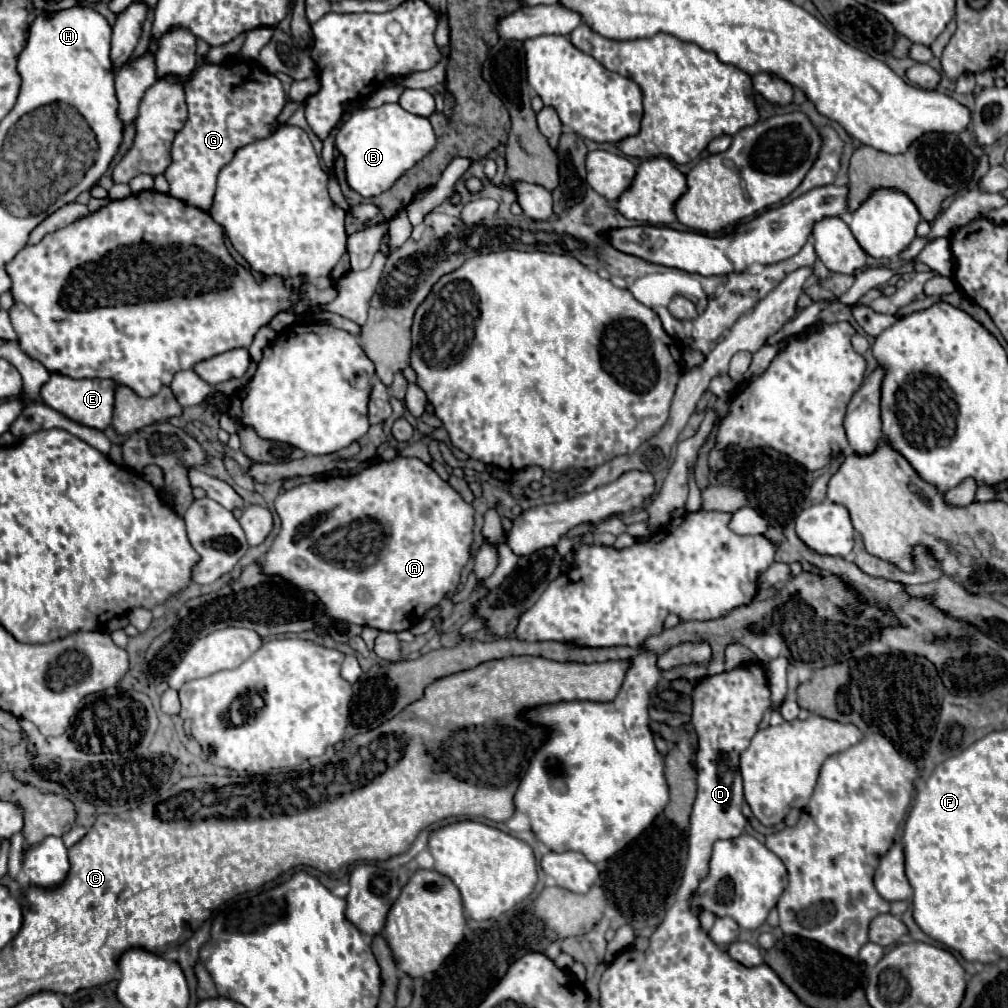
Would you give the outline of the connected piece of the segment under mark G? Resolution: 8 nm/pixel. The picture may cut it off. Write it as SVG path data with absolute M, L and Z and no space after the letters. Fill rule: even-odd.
M197 39L197 69L185 85L187 121L173 141L173 163L165 171L171 187L169 195L193 207L209 209L215 193L217 175L227 165L233 153L261 137L269 137L277 125L277 115L285 105L281 81L265 71L257 61L251 63L209 63L209 45ZM243 75L261 75L261 81L245 79Z

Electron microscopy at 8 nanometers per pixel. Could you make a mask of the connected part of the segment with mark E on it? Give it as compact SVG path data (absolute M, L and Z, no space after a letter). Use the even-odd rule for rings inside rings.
M53 373L49 381L41 387L41 401L51 409L61 411L61 415L65 415L67 419L73 419L75 423L93 427L97 431L105 431L113 415L115 387L117 385L109 379L71 379L71 377Z

